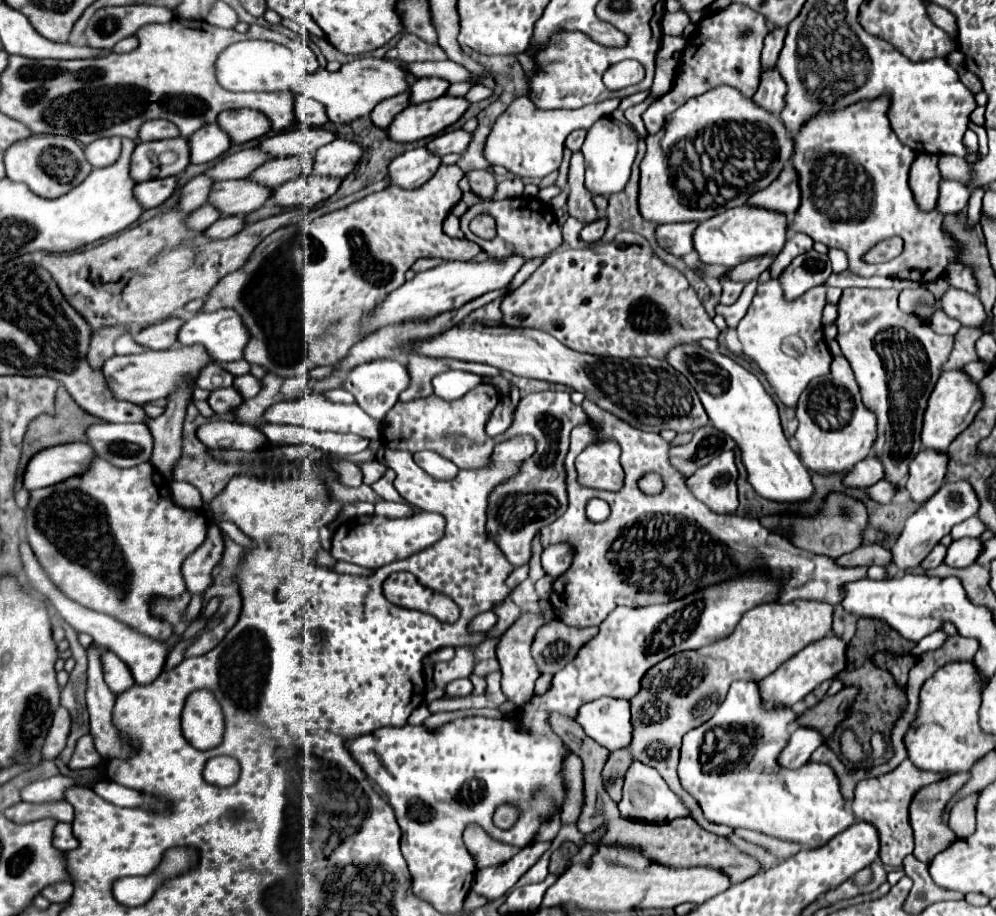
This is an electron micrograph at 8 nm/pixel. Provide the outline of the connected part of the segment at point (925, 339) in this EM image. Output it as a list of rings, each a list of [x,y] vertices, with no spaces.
[[[847,288],[839,300],[837,342],[851,362],[863,402],[877,414],[879,436],[873,446],[885,466],[885,480],[903,482],[909,474],[909,460],[921,450],[921,426],[927,400],[937,384],[941,366],[947,362],[953,336],[935,334],[929,324],[897,306],[897,290]]]

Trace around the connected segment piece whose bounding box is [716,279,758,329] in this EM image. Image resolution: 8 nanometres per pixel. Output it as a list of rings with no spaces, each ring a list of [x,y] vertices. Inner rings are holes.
[[[756,279],[746,284],[742,295],[731,306],[717,305],[716,312],[725,317],[726,323],[731,329],[735,329],[743,316],[746,314],[753,296],[755,295],[758,282]]]

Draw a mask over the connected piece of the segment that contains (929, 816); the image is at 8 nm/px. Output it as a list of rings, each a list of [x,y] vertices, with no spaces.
[[[963,772],[963,774],[953,774],[937,784],[931,784],[931,786],[925,786],[923,790],[919,790],[911,802],[911,826],[913,826],[913,832],[915,832],[915,852],[913,856],[917,856],[917,860],[925,862],[925,864],[931,864],[931,860],[943,850],[943,848],[949,848],[957,836],[955,832],[949,828],[949,824],[943,820],[943,814],[945,814],[945,808],[947,804],[955,798],[955,794],[971,780],[971,772]]]

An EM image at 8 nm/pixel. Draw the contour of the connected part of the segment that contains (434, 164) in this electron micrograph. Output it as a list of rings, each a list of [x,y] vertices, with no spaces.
[[[415,148],[397,156],[389,164],[391,184],[401,188],[419,188],[425,184],[441,166],[441,156],[431,154],[427,148]]]

